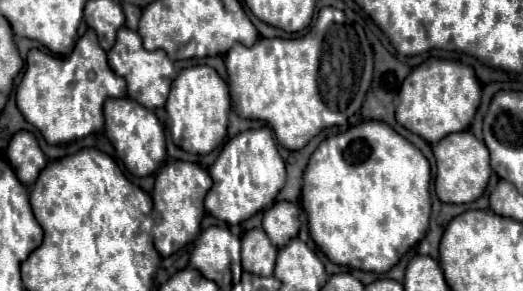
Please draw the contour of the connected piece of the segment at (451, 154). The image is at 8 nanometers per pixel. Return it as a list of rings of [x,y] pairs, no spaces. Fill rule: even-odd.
[[[460,131],[456,135],[444,137],[434,147],[436,157],[436,195],[442,203],[470,203],[476,201],[492,175],[488,149],[482,141],[478,141],[470,131]]]

